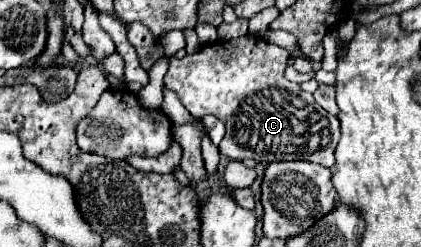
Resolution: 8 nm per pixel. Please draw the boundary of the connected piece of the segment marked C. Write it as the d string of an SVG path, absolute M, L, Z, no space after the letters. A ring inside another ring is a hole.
M245 34L235 40L205 44L181 60L171 56L165 86L177 92L193 116L213 114L225 122L227 134L219 150L231 160L253 158L263 164L275 160L307 160L331 168L335 164L333 152L341 138L339 120L321 108L313 95L301 90L299 84L285 80L283 70L287 60L289 52L285 48ZM281 90L299 96L307 104L291 104L281 96Z

